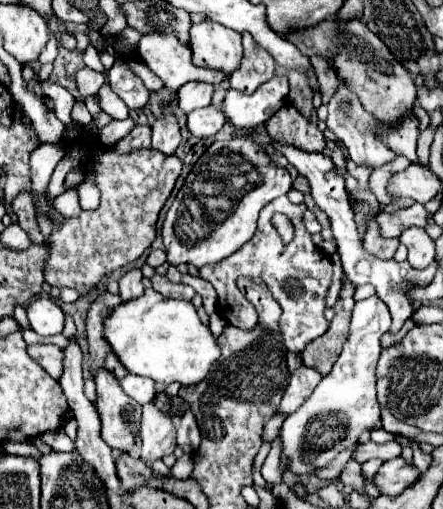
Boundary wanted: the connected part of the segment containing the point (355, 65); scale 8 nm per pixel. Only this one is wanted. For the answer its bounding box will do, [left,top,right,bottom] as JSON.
[284,17,416,125]

